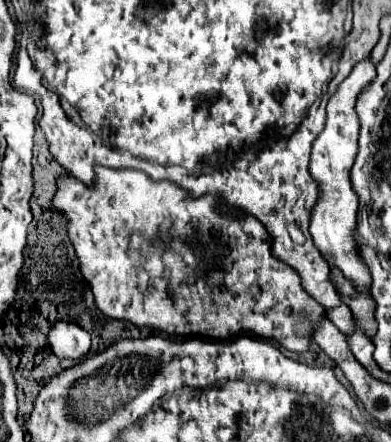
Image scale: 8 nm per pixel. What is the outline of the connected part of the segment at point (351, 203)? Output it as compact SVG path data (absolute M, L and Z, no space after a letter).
M369 59L361 61L353 67L351 75L337 87L337 91L329 97L327 123L313 143L311 165L309 165L309 173L319 183L319 199L311 211L311 227L309 227L313 243L323 253L323 257L329 261L329 265L339 267L343 275L351 279L361 291L369 287L371 277L369 277L369 269L361 261L361 255L355 243L357 195L349 181L349 169L357 155L357 135L359 135L359 119L355 113L355 101L361 89L369 85L373 79L375 79L373 63Z

